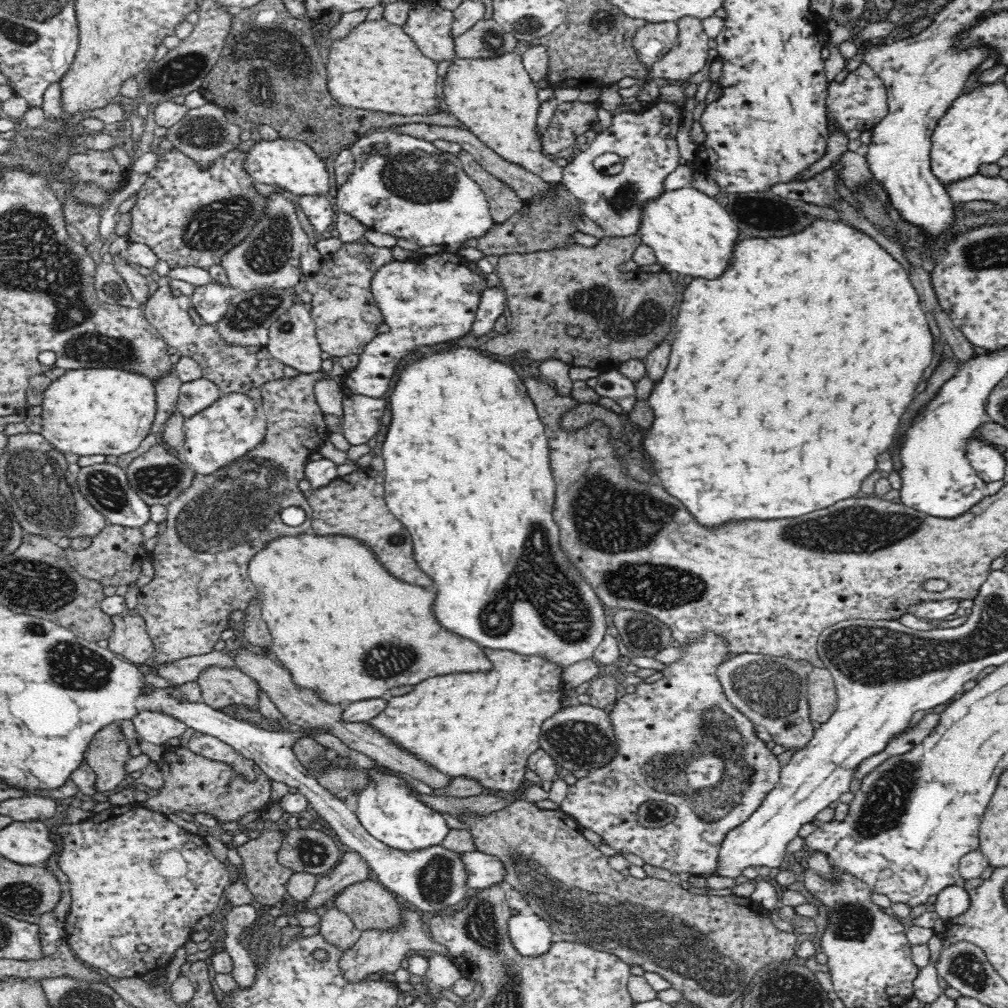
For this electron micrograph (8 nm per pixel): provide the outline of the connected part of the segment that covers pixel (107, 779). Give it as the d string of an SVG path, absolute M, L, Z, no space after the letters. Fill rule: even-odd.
M120 722L106 726L97 733L90 743L88 750L85 752L85 759L95 773L94 789L98 793L103 793L106 790L116 788L124 780L124 765L130 759L128 743L125 742L122 733L120 733Z

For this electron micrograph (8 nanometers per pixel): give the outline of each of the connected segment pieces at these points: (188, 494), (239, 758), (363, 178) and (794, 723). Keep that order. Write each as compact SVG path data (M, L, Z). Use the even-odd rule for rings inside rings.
M320 371L300 373L292 378L282 377L259 386L267 422L262 442L216 472L208 476L198 475L190 488L186 488L167 506L167 527L159 534L151 554L154 576L139 588L137 595L136 612L146 621L147 633L154 647L149 661L151 665L172 664L182 658L212 652L220 633L228 628L230 612L238 609L244 611L256 599L257 590L247 571L251 556L278 536L312 532L313 510L307 493L299 488L299 482L306 478L305 468L309 457L318 452L320 444L329 434L324 412L315 397L313 386L318 379L322 379ZM289 506L305 511L302 524L289 526L280 519L282 510Z
M195 732L188 746L195 754L210 760L226 762L233 770L246 775L246 779L250 781L254 776L255 763L215 737Z
M385 129L359 137L349 150L354 161L353 171L348 182L337 190L336 208L366 229L412 241L419 247L440 246L456 254L466 240L484 236L494 226L486 195L464 172L456 154L443 152L430 141Z
M746 652L720 664L716 674L728 700L748 717L757 729L768 731L776 744L782 744L786 750L792 748L802 750L814 736L815 729L810 724L810 707L808 707L808 669L798 661Z

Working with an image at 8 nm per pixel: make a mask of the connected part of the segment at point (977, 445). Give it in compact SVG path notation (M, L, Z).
M970 438L968 446L966 446L966 457L970 459L970 464L984 483L989 484L1003 480L1007 462L1002 456L1001 449L986 444L979 438Z

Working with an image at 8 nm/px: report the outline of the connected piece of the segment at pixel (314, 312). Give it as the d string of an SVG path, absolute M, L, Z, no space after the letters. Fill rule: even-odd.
M344 243L334 254L325 256L318 272L308 276L306 291L312 294L310 316L317 326L317 338L322 352L331 358L360 356L366 346L381 333L378 324L384 322L384 315L373 297L370 282L382 264L393 259L388 248L376 248L372 244ZM356 254L366 254L370 260L356 264Z

